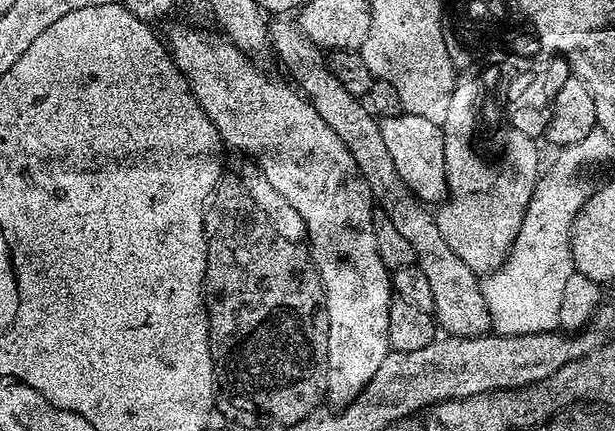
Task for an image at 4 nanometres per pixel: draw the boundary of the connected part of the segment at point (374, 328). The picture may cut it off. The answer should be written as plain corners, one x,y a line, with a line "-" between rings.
173,27
169,31
169,39
167,38
167,50
173,57
173,64
177,66
177,69
189,82
189,88
193,90
193,96
197,98
197,103
201,107
202,116
208,122
209,119
213,122
218,137
227,146
242,151
245,157
252,160
258,170
263,173
263,177
267,177
267,181
271,181
271,189
278,191
283,197
283,201
287,201
287,205
291,205
291,209
295,209
295,213
299,213
299,217
303,219
307,247
312,254
313,264
317,266
317,271
321,274
321,284
325,290
325,304
327,305
327,385
325,386
325,399
330,408
340,409
346,407
359,393
363,393
363,389
369,384
371,377
375,377
379,365
383,365
383,357
387,357
387,353
391,349
389,339
385,334
387,333
389,302
395,296
391,290
391,272
388,267
383,265
383,261
379,257
379,249
373,232
373,212
375,210
373,194
369,192
369,186
365,178
361,176
359,165
355,165
355,157
351,157
351,153
347,149
347,145
343,145
339,133
335,133
335,129
331,129
331,125
327,125
327,121
323,121
323,117
319,117
319,113
315,113
315,109
309,103
309,100
301,94
300,90
288,82
285,84
283,80
268,75
263,68
256,67
252,63
254,60
248,54
240,51
227,38
220,34
217,35
212,35
209,31
188,31
185,27

